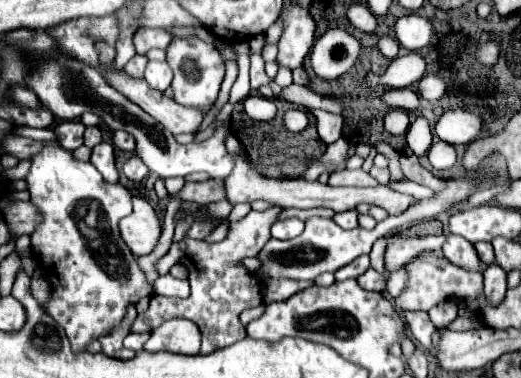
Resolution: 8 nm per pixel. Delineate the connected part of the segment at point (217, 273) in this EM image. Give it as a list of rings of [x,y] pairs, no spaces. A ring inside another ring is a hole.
[[[274,205],[268,211],[250,211],[244,219],[230,223],[228,235],[220,243],[204,243],[196,239],[182,239],[180,243],[172,243],[168,253],[156,261],[156,271],[164,273],[170,271],[172,265],[182,263],[190,275],[188,281],[192,285],[188,299],[170,299],[170,297],[152,297],[150,309],[146,313],[140,313],[136,321],[132,323],[132,333],[146,333],[164,323],[166,319],[184,317],[194,321],[202,331],[202,355],[212,353],[216,349],[228,347],[240,339],[246,337],[246,327],[242,327],[238,315],[244,309],[258,307],[262,303],[262,281],[250,273],[248,269],[240,267],[238,261],[242,257],[256,255],[266,239],[270,239],[270,227],[274,221],[278,221],[278,215],[282,213],[282,207]]]

